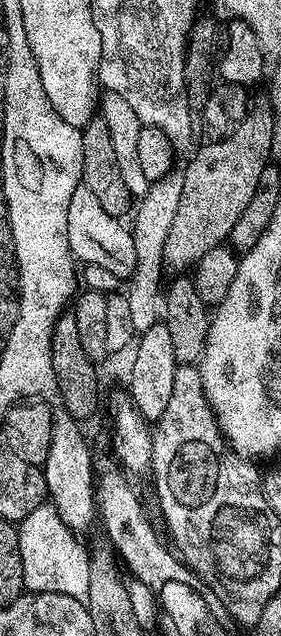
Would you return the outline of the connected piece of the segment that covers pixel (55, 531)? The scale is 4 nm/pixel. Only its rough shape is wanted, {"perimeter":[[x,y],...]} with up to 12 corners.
{"perimeter":[[55,506],[19,522],[27,592],[89,593],[89,550]]}

